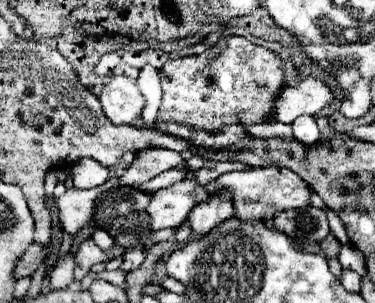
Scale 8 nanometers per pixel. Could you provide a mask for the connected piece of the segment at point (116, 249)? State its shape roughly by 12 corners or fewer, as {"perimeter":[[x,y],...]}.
{"perimeter":[[92,238],[76,252],[76,282],[94,264],[120,258],[124,248],[114,244],[102,250]]}

